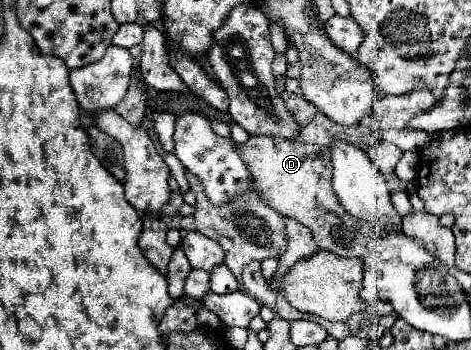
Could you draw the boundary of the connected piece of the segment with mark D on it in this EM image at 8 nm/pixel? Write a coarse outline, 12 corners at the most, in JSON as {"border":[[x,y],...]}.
{"border":[[251,135],[235,151],[267,207],[351,257],[361,225],[329,147]]}

